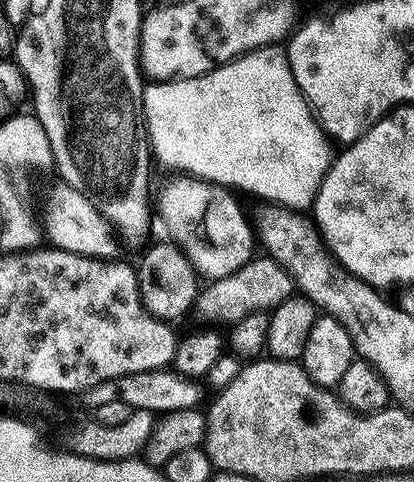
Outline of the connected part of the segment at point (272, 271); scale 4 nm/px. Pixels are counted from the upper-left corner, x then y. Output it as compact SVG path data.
M256 256L228 277L213 279L197 294L195 311L212 318L236 321L258 310L272 310L295 291L295 282L286 269L267 256Z

